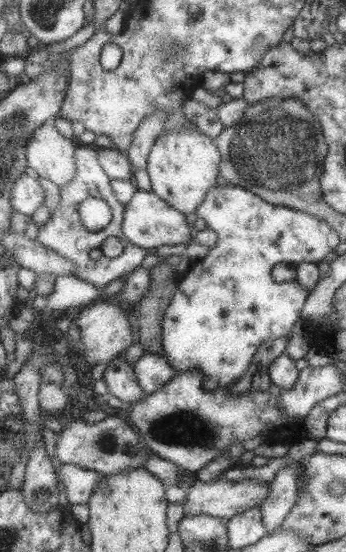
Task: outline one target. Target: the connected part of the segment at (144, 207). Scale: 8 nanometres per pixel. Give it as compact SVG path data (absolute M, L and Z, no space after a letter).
M140 189L136 192L132 202L127 204L123 231L125 238L130 242L152 251L164 244L180 244L185 234L181 212L156 192L144 192Z

